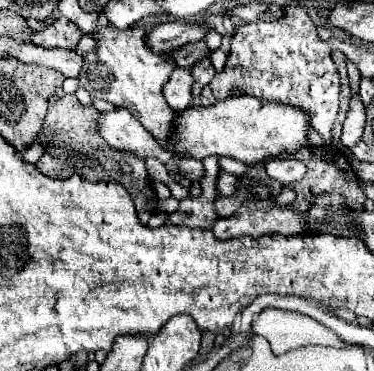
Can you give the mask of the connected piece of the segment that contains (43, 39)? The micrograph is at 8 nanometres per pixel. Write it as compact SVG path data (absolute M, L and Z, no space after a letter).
M58 16L50 28L44 28L44 30L32 34L30 42L44 46L44 48L74 50L80 38L82 38L82 30L72 20Z

